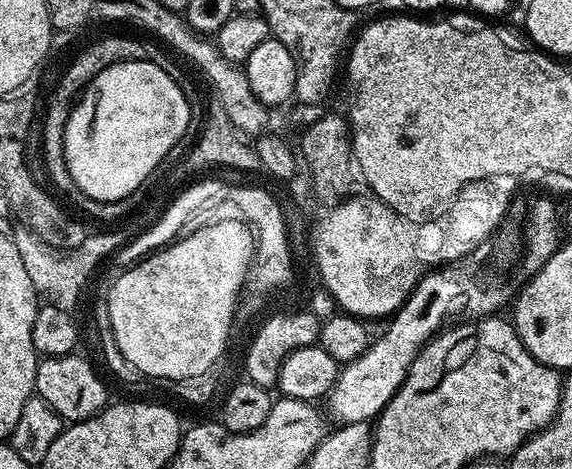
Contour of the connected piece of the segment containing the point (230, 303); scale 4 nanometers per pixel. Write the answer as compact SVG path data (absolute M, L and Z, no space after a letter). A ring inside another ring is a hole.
M224 219L204 224L201 227L204 229L183 235L177 246L166 244L138 263L124 268L119 273L120 277L112 283L105 307L109 311L109 323L111 333L115 336L116 350L123 357L131 357L132 370L136 365L140 365L144 378L151 373L194 374L206 365L216 368L218 357L227 349L227 339L232 336L236 308L248 284L249 273L245 267L243 270L243 261L239 256L247 252L250 254L256 244L256 234L252 226L239 221Z

